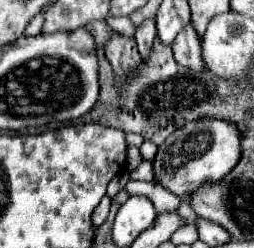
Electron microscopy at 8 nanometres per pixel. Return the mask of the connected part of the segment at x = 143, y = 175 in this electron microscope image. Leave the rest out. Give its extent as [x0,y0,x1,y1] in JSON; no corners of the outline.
[131,160,155,182]

